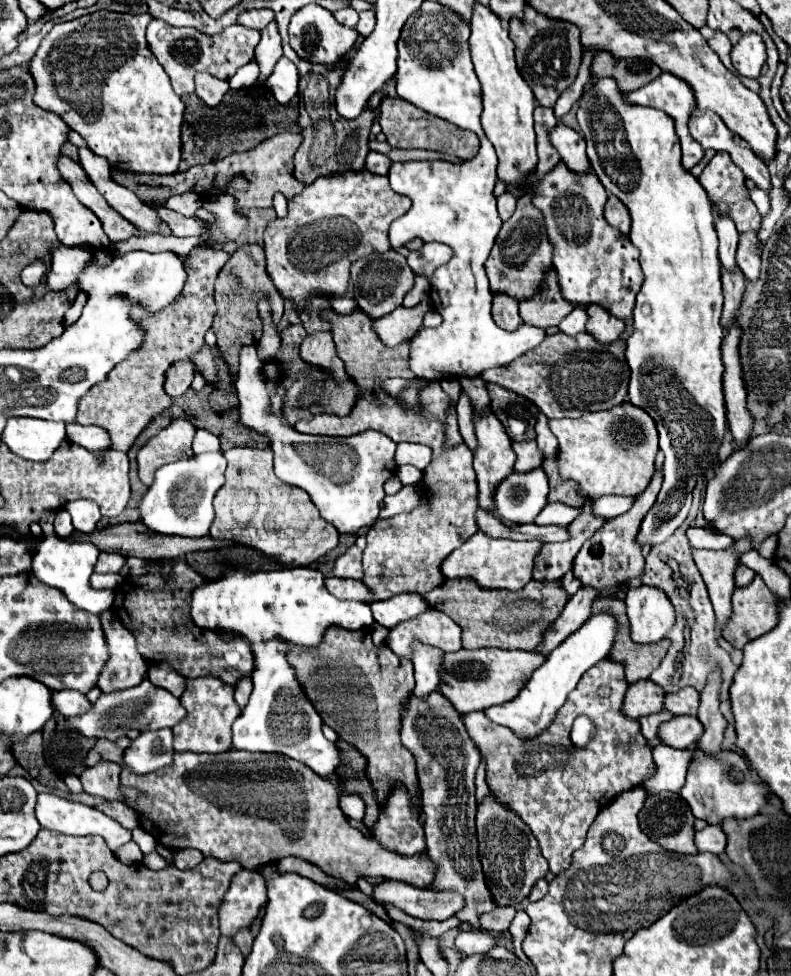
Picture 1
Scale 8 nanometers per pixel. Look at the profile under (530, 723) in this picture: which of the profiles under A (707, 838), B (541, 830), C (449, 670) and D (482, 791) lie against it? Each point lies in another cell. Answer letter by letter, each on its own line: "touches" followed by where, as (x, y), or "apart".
A: apart
B: touches (551, 721)
C: touches (519, 691)
D: apart

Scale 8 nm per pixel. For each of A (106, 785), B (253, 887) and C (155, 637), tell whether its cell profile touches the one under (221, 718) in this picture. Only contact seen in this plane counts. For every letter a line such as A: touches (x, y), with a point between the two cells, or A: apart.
A: apart
B: apart
C: touches (213, 676)

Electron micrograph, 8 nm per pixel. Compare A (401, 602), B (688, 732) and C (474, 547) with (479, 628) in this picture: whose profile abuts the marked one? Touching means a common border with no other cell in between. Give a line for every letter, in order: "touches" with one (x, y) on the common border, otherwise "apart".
A: touches (425, 600)
B: apart
C: touches (478, 584)

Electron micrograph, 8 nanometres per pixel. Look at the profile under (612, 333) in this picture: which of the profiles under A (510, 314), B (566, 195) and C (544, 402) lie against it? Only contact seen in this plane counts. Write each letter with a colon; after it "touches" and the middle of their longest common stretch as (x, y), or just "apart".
A: apart
B: touches (609, 312)
C: touches (598, 340)

